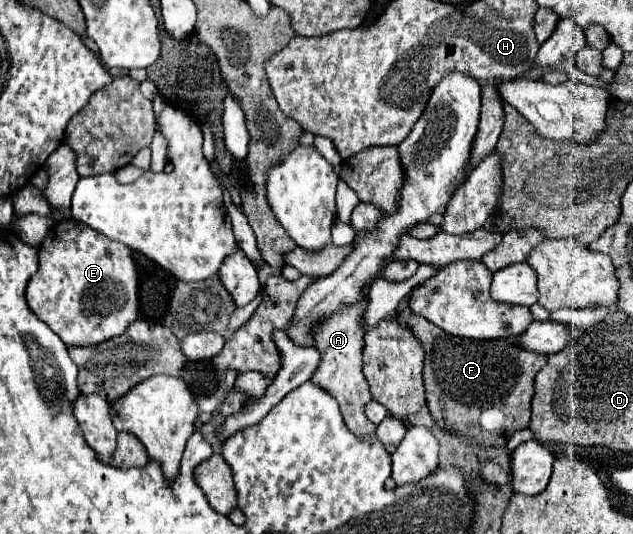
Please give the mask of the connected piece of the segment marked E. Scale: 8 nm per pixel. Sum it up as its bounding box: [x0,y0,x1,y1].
[27,221,137,347]

